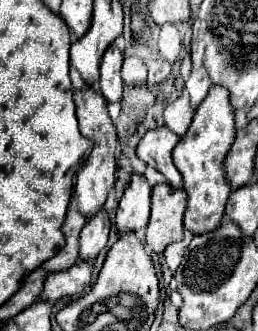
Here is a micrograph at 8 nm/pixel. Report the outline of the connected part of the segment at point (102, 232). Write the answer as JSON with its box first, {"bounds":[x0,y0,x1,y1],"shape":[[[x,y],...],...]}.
{"bounds":[80,209,110,259],"shape":[[[100,209],[92,219],[86,221],[80,237],[82,237],[82,247],[80,247],[80,259],[94,259],[98,253],[106,247],[108,243],[108,231],[110,231],[110,215]]]}

